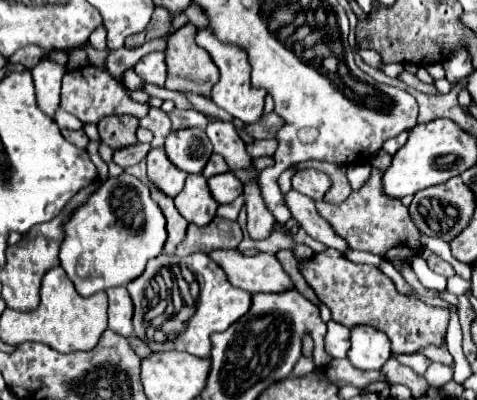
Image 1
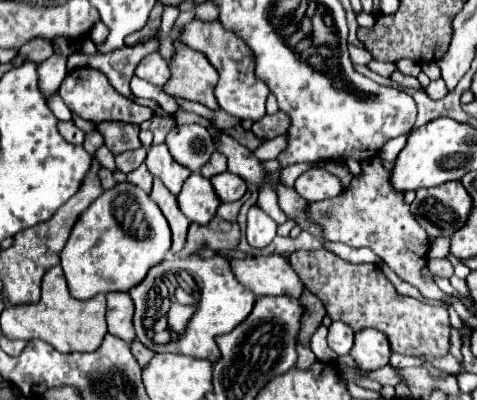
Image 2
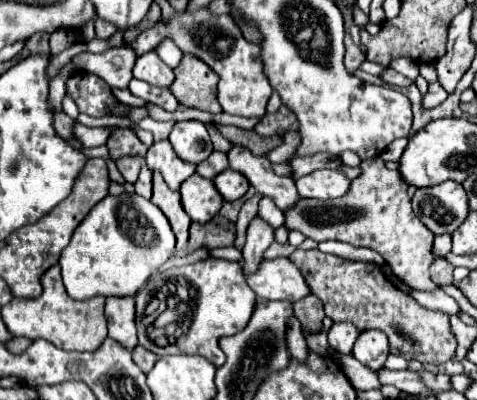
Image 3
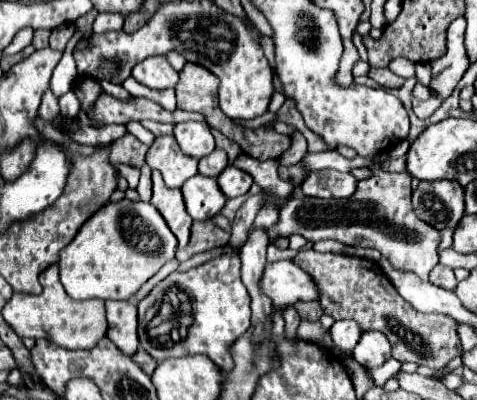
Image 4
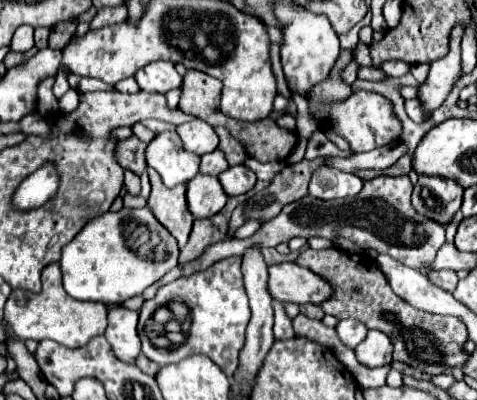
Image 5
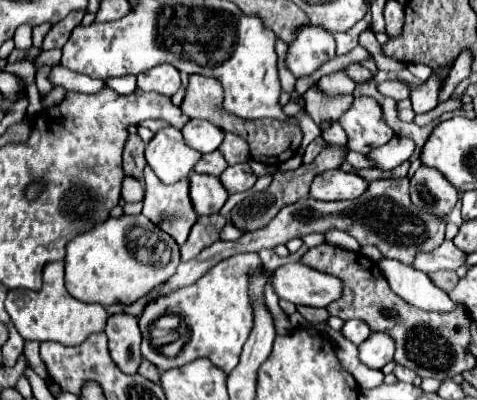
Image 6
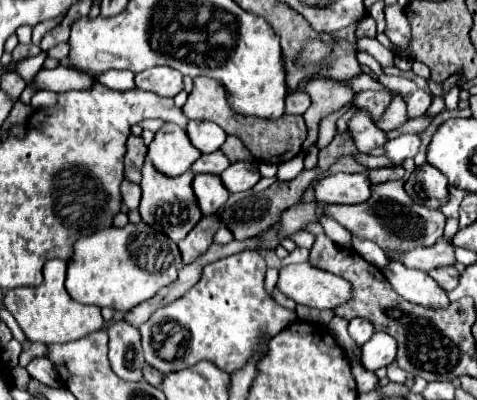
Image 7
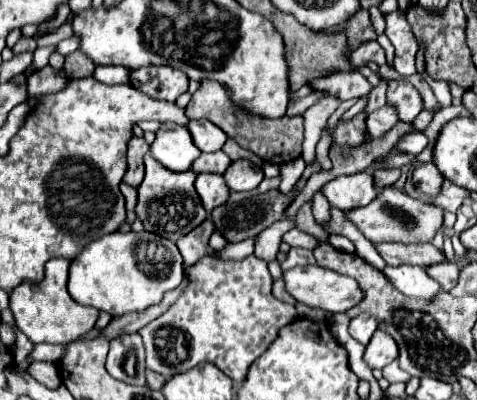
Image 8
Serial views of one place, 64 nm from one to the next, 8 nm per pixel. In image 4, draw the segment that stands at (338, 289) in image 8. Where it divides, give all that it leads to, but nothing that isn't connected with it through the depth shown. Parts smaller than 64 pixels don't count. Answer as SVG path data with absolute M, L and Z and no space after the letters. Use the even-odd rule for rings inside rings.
M280 260L266 264L260 288L266 296L272 298L276 308L284 308L296 302L318 300L320 292L312 276L298 268L292 260Z

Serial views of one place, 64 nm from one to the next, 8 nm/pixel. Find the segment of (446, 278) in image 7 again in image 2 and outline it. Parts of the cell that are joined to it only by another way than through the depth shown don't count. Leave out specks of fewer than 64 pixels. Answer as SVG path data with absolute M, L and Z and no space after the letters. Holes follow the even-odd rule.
M430 258L428 260L428 270L436 278L450 278L454 274L454 268L452 268L450 260L446 260L446 258Z

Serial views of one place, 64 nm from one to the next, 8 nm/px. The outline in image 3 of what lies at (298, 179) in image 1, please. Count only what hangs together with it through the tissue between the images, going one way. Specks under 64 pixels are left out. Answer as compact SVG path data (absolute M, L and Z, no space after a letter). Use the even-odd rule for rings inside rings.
M316 170L316 172L296 180L296 186L298 186L298 194L302 198L328 200L328 198L344 196L348 192L350 182L352 180L346 174L342 174L340 170Z

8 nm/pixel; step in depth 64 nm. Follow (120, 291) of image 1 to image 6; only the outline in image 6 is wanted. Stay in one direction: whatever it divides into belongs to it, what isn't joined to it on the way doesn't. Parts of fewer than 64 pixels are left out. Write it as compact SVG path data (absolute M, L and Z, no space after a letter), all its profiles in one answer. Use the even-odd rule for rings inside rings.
M114 314L108 318L104 332L108 336L110 356L116 366L128 376L136 374L142 362L138 320L130 314Z

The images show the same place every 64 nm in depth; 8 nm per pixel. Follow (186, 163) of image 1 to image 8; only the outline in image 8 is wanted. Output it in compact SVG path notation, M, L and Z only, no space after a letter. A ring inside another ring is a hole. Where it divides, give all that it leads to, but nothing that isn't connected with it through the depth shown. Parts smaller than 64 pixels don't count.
M192 120L188 124L188 130L194 138L194 144L202 152L216 152L228 140L228 136L216 124L212 124L210 120Z

